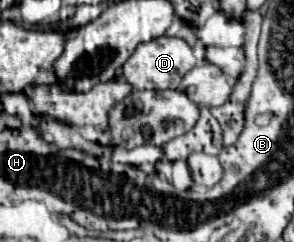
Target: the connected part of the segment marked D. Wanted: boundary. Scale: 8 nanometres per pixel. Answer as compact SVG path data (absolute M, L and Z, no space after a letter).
M158 37L154 41L138 45L138 49L132 53L130 61L122 67L122 77L132 83L136 89L176 89L182 81L182 77L196 65L196 57L192 53L192 47L178 37Z

